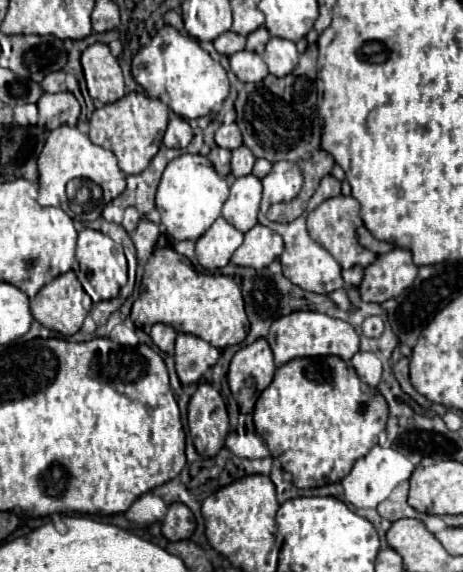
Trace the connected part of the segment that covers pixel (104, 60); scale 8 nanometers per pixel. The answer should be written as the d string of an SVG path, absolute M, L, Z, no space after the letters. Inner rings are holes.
M93 44L81 56L81 66L87 76L87 90L93 100L103 104L117 102L125 94L123 74L117 58L111 56L107 44Z

